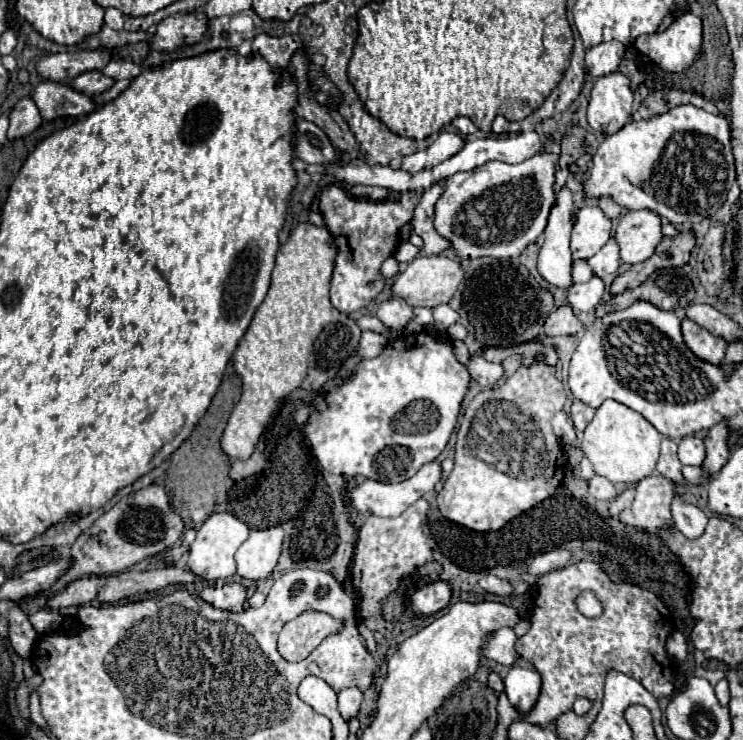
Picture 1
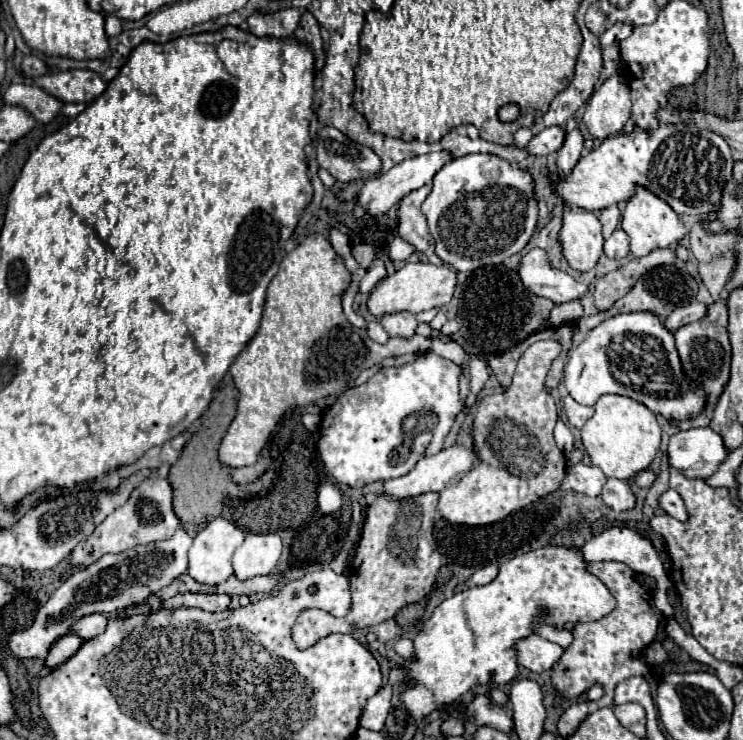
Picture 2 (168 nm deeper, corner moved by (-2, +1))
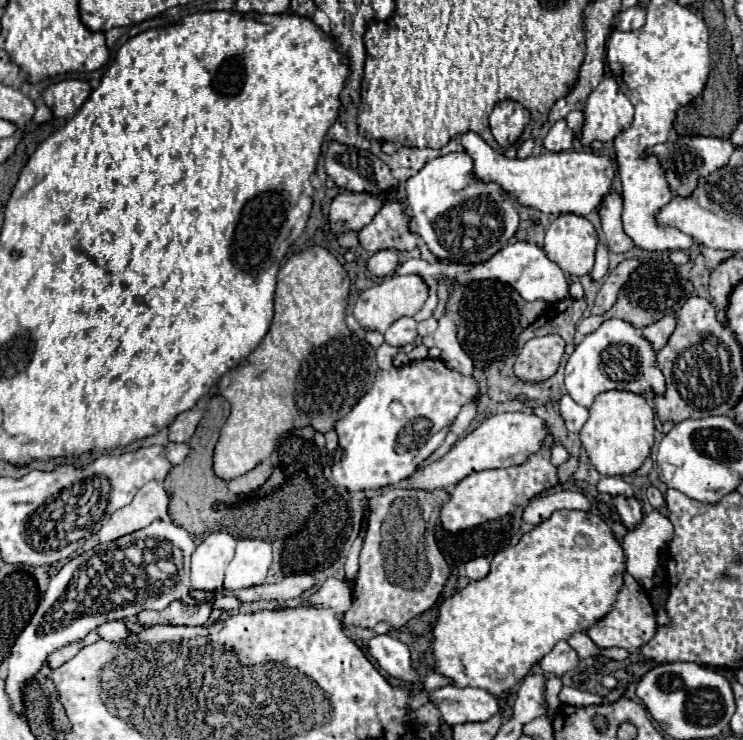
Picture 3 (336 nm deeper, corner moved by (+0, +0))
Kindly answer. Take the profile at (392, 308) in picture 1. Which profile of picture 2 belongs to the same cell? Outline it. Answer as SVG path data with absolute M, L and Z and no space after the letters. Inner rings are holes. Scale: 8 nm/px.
M399 311L399 313L383 315L381 325L391 337L411 337L417 329L417 319L409 311Z

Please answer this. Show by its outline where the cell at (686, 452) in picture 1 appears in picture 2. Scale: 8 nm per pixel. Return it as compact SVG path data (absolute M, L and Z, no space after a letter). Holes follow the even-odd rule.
M709 427L679 431L671 437L667 449L669 463L683 471L687 477L705 479L717 471L719 463L727 457L727 449L715 431Z

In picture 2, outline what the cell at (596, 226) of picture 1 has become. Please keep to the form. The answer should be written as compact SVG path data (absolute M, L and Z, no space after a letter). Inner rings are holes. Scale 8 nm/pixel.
M565 207L561 227L563 255L577 271L589 271L603 253L601 221L593 211L581 207Z

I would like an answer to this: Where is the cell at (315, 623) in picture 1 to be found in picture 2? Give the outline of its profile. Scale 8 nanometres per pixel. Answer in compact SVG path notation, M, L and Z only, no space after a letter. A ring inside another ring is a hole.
M425 493L403 501L391 501L383 495L375 499L375 503L367 509L361 541L349 571L353 593L351 611L339 619L317 609L305 609L299 613L291 629L297 649L307 649L329 633L355 633L359 629L383 623L401 607L421 601L431 593L431 585L441 567L441 553L437 551L437 543L433 539L437 499L437 493Z

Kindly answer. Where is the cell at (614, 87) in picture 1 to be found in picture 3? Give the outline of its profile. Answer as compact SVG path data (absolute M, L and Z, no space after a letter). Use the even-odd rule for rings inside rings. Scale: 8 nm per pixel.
M603 78L585 104L585 124L579 144L587 148L593 140L611 142L633 122L633 104L613 78Z

